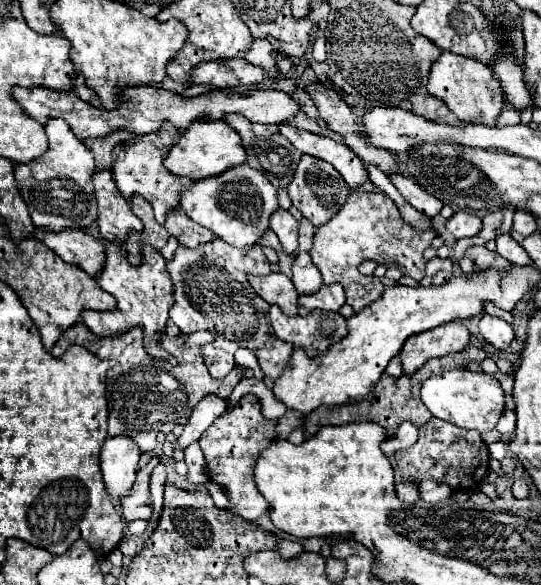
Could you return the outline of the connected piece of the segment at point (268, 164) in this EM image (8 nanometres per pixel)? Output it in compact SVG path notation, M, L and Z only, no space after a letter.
M227 114L223 118L243 140L243 146L245 146L245 152L247 152L247 164L261 170L269 182L275 186L275 188L285 188L289 182L291 182L291 176L297 168L297 162L301 158L301 152L295 150L291 146L291 142L287 142L283 138L283 134L277 130L277 126L269 126L269 124L255 124L251 120L247 120L245 116L239 116L239 114Z

